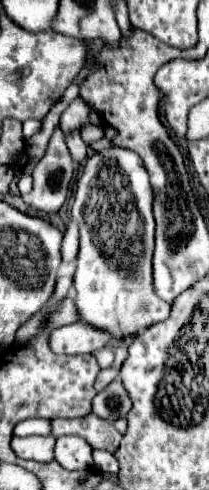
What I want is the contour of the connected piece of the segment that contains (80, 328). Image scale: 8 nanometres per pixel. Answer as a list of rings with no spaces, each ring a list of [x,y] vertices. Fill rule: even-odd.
[[[82,322],[56,328],[50,334],[50,348],[56,354],[94,354],[110,342],[106,332],[98,332],[98,328],[90,328],[90,324]]]

